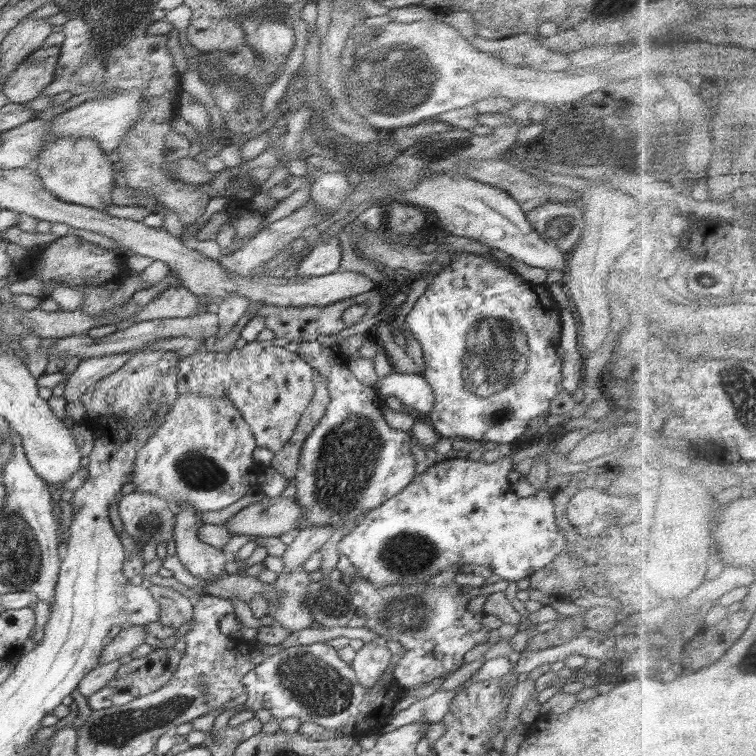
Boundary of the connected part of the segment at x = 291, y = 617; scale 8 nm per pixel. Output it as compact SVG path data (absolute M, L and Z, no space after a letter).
M304 565L292 572L278 574L274 590L282 595L278 604L269 604L267 615L292 633L308 628L314 622L312 611L304 606L310 582L310 572L304 570Z

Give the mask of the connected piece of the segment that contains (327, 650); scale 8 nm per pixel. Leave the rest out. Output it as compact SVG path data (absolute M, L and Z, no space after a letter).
M326 643L292 646L274 655L268 655L263 662L242 676L241 683L248 691L248 700L246 702L241 700L246 711L264 709L270 711L278 722L286 718L298 718L300 724L314 723L326 729L343 730L349 732L350 736L358 737L378 731L386 718L394 713L393 708L402 697L400 687L390 688L386 695L385 685L384 688L378 688L378 691L373 691L378 684L370 689L361 686L351 666L340 659L334 647Z

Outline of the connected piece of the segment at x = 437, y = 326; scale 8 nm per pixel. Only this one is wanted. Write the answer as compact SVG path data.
M456 248L451 252L449 264L442 268L435 276L429 278L426 290L415 302L413 308L404 316L404 330L402 335L416 338L422 346L422 375L430 383L434 391L434 408L424 418L434 430L443 437L454 439L455 436L468 438L468 440L479 440L495 442L498 444L516 445L521 439L522 434L532 430L535 423L540 422L549 415L550 400L564 390L561 383L562 378L562 359L558 357L557 347L560 346L561 322L560 305L554 301L549 286L544 283L532 284L526 282L518 273L511 272L496 264L492 258L485 258L478 254L471 254L467 249Z

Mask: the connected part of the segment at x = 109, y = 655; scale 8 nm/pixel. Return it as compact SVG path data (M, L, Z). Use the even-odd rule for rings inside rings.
M146 625L122 628L116 637L110 639L103 647L98 665L114 662L122 656L132 653L140 644L146 642L147 633Z

